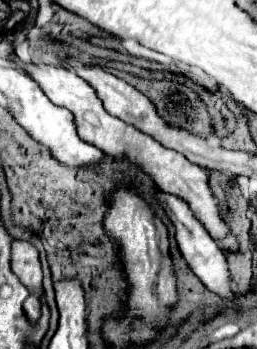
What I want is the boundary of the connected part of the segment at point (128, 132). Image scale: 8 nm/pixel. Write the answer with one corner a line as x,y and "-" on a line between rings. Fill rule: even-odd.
16,56
16,60
28,72
28,76
34,82
38,82
38,86
50,96
50,100
56,106
62,106
62,108
66,108
66,110
72,112
74,122
76,122
78,136
82,140
86,140
88,144
94,144
102,152
108,152
108,154
114,154
114,156
128,156
128,160
132,164
138,164
140,170
144,170
146,174
150,174
156,180
156,184
160,186
162,192
168,192
168,194
174,194
174,196
182,198
192,208
192,214
202,222
202,226
206,228
206,232
220,244
220,248
224,252
238,252
240,250
236,236
232,234
230,226
222,220
222,216
218,212
218,204
216,204
216,198
214,198
214,194
210,190
208,174
206,174
204,168
200,168
198,164
192,164
180,152
170,150
170,148
164,148
152,136
148,136
148,134
132,128
130,124
122,122
120,118
110,116
104,110
104,106
100,104
100,100
94,94
92,86
88,86
72,70
66,70
62,66
48,66
48,64
36,66
36,64
30,64
30,62
20,60
18,56

